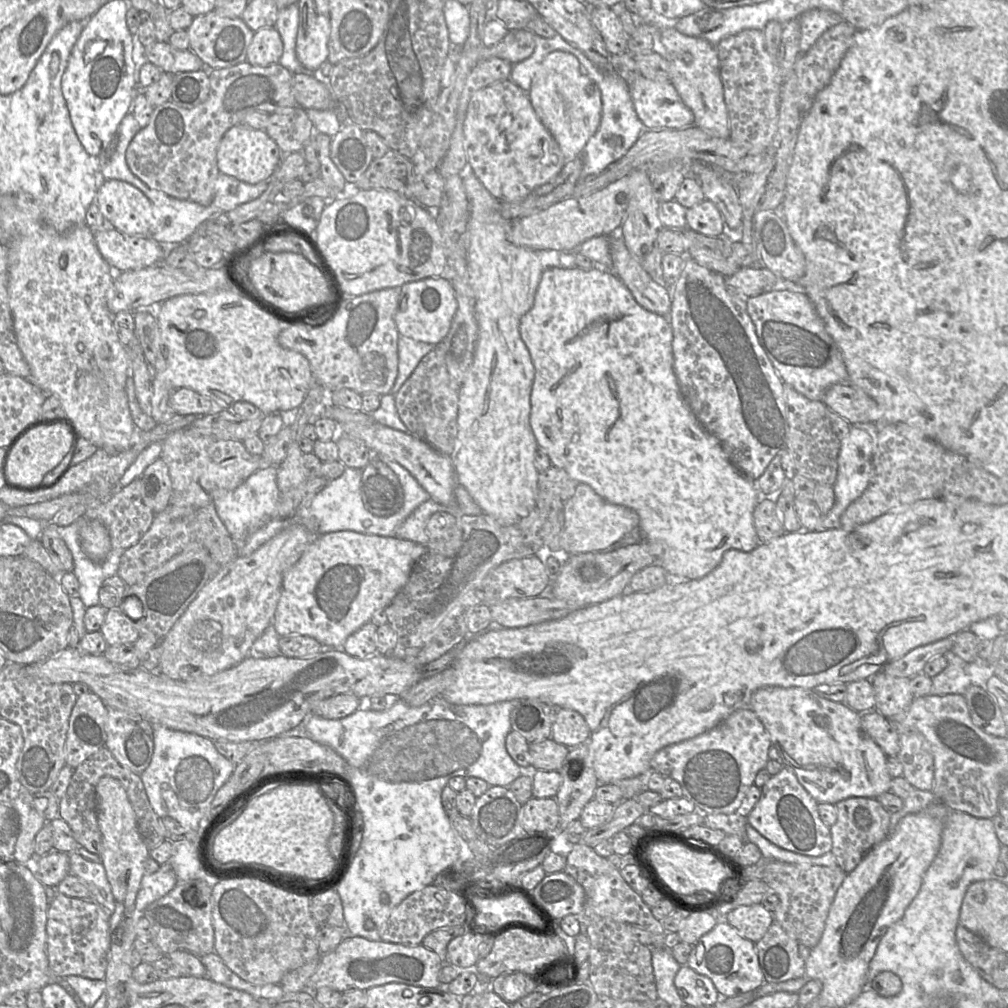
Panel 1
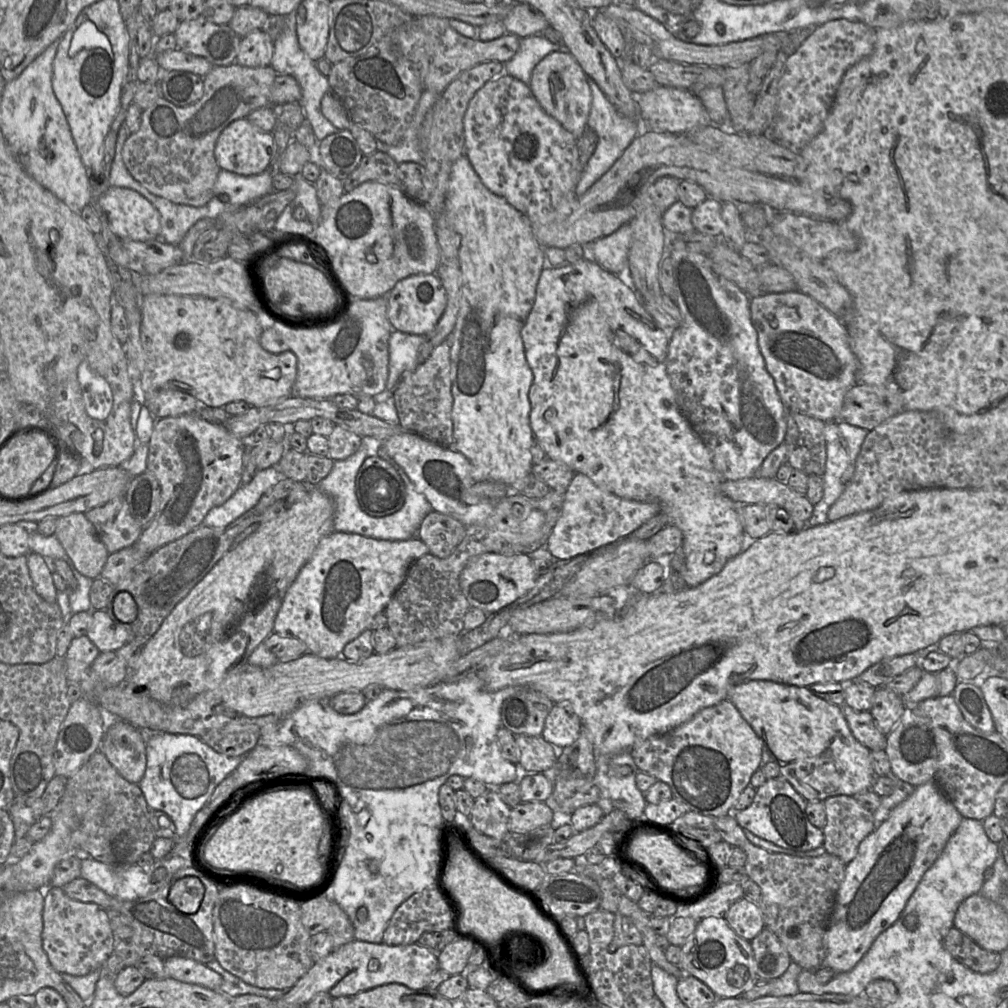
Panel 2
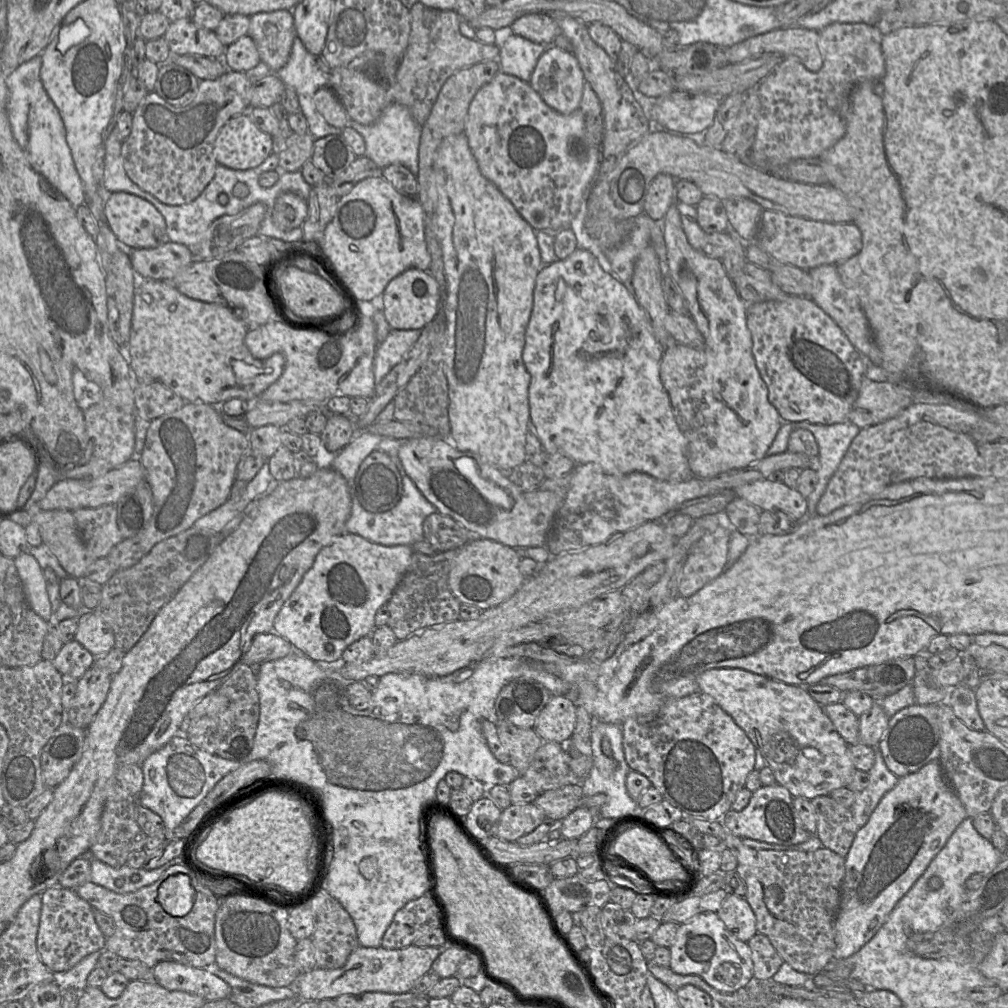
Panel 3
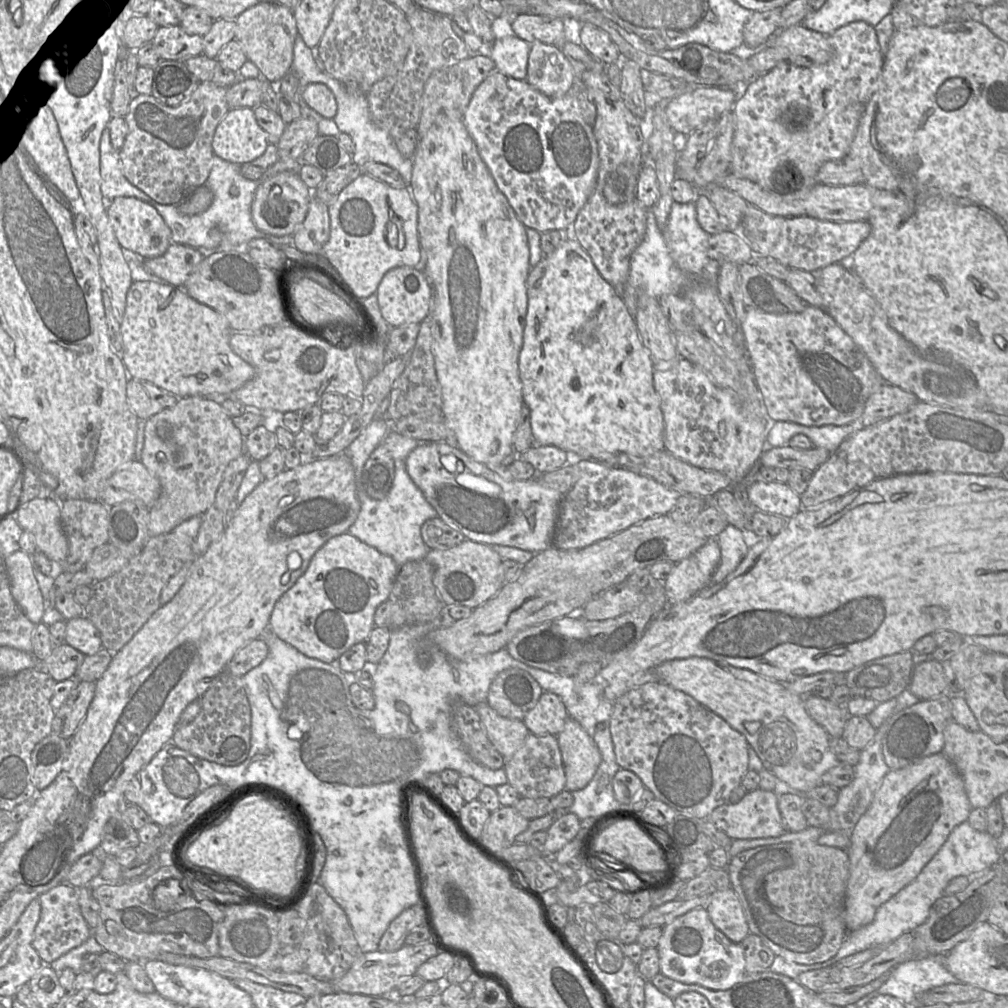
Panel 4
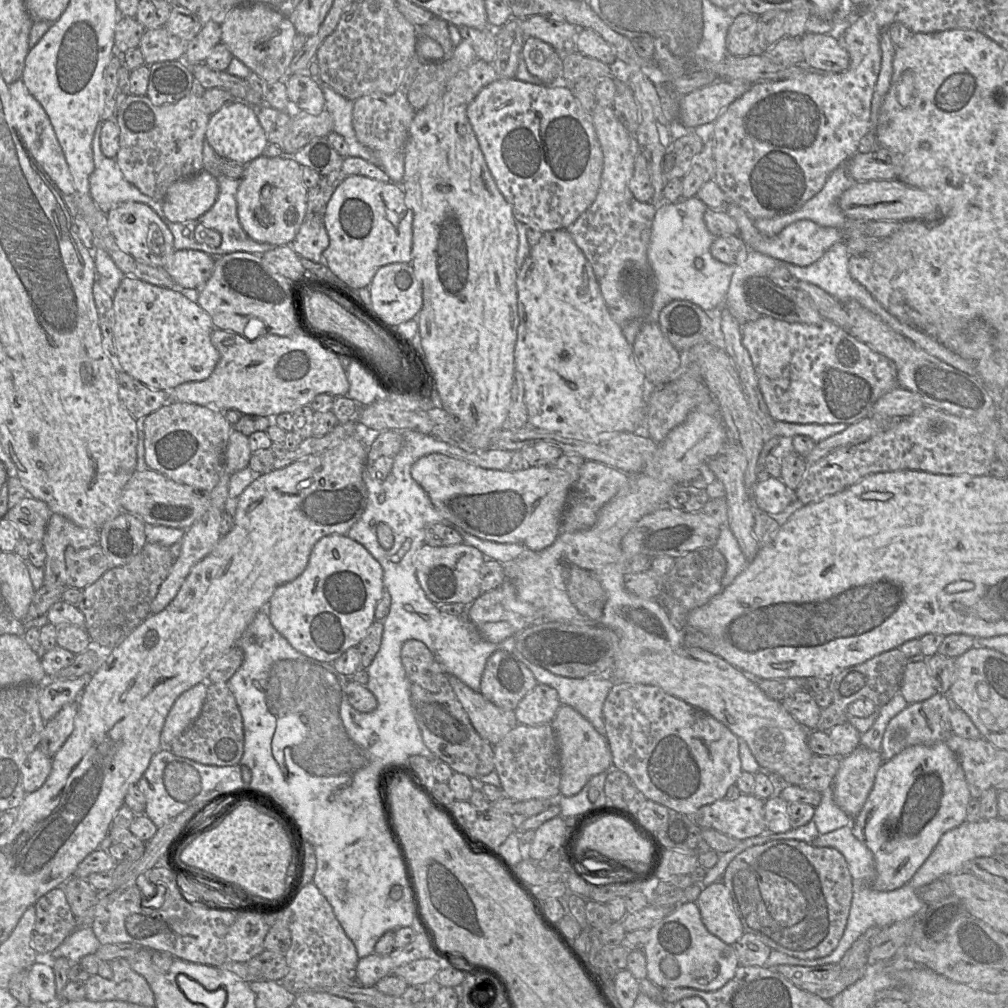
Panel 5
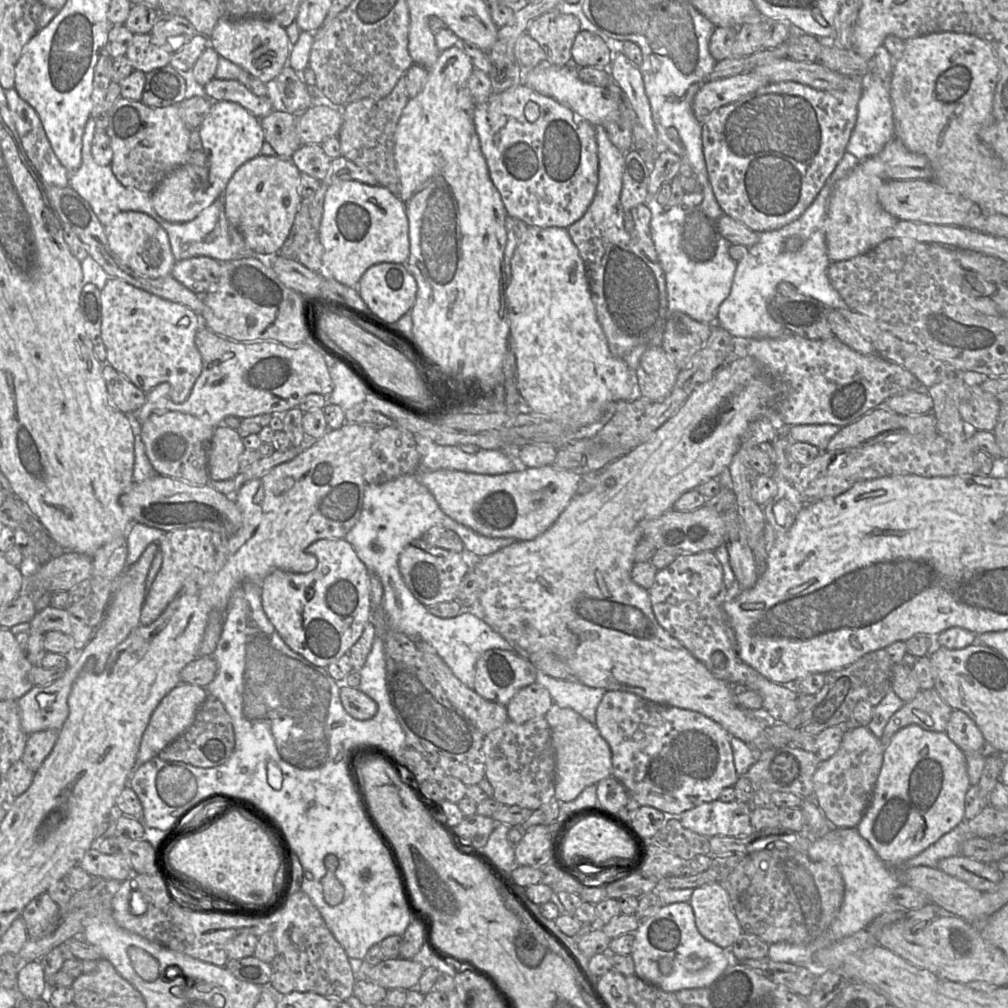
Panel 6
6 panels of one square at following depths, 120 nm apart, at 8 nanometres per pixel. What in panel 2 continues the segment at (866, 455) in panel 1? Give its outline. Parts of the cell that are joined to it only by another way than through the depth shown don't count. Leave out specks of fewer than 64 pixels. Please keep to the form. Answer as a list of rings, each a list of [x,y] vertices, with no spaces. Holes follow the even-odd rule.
[[[843,420],[826,422],[824,437],[826,440],[827,459],[825,472],[823,476],[821,476],[824,483],[823,497],[813,506],[813,513],[807,522],[808,526],[815,527],[828,522],[828,510],[851,481],[855,472],[856,459],[868,433],[868,430],[850,425]]]

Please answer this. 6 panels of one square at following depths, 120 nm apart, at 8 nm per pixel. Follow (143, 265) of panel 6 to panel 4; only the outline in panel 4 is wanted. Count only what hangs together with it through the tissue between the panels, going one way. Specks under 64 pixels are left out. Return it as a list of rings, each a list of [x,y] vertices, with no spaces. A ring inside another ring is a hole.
[[[116,197],[107,201],[107,216],[119,245],[136,259],[162,255],[171,242],[171,231],[161,215],[149,203],[135,197]]]

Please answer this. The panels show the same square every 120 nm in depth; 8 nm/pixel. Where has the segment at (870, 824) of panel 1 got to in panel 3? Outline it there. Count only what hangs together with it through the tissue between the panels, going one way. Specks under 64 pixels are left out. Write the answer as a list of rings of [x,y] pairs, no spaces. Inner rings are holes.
[[[828,796],[810,800],[816,814],[816,836],[823,847],[846,858],[859,830],[849,808]]]

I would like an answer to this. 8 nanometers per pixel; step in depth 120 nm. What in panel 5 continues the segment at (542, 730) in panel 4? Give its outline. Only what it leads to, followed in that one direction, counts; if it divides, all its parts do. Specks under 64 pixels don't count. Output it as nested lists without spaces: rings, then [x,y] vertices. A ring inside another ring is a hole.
[[[537,683],[519,702],[514,713],[518,724],[527,726],[549,724],[560,705],[558,694],[553,688]]]

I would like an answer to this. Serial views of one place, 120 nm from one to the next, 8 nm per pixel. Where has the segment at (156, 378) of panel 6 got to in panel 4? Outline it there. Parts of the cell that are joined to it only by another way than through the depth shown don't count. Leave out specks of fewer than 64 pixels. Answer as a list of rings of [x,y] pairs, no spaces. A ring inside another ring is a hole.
[[[164,281],[132,282],[126,296],[121,334],[122,361],[129,378],[152,382],[178,398],[229,394],[255,376],[255,369],[231,349],[232,330],[225,317],[193,299],[183,287]]]

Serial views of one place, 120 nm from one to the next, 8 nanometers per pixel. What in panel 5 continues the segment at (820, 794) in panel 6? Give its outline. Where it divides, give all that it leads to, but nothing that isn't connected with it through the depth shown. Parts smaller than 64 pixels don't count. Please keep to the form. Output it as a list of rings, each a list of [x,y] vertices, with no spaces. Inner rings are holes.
[[[861,744],[852,753],[840,758],[840,767],[830,786],[833,789],[834,802],[853,819],[863,809],[883,762],[880,751],[870,750]]]

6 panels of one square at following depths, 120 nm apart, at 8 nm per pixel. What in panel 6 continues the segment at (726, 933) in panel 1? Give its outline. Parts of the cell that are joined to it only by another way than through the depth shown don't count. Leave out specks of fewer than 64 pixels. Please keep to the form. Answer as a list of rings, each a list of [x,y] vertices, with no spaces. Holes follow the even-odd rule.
[[[689,902],[664,905],[655,915],[640,921],[634,931],[630,954],[635,975],[665,992],[675,993],[683,989],[709,986],[732,962],[730,949],[718,947],[699,933]]]

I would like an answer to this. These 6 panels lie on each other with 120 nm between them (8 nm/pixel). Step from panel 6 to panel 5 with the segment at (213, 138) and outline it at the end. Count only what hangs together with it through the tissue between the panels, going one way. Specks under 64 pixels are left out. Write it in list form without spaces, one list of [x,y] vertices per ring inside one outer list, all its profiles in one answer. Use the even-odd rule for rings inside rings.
[[[239,101],[225,105],[210,116],[205,137],[220,157],[242,165],[247,165],[261,156],[268,143],[265,131],[258,121],[256,109]],[[202,170],[169,186],[161,201],[164,215],[171,222],[196,220],[214,205],[218,194],[217,178]]]

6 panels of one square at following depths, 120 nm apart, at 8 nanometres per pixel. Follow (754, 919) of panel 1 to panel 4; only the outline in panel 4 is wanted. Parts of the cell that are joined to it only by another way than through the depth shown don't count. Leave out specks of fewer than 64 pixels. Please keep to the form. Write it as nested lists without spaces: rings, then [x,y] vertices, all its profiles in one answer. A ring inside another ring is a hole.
[[[732,888],[712,891],[706,910],[713,925],[732,942],[740,944],[750,934],[741,902]]]

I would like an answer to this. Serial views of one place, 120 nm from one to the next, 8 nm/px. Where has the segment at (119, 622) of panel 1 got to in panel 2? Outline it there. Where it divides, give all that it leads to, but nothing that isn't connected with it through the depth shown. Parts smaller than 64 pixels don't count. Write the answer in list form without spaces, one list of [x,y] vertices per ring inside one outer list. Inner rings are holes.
[[[93,610],[92,617],[93,623],[88,629],[86,636],[100,652],[117,651],[128,643],[128,633],[125,629],[125,624],[114,622],[105,610]]]

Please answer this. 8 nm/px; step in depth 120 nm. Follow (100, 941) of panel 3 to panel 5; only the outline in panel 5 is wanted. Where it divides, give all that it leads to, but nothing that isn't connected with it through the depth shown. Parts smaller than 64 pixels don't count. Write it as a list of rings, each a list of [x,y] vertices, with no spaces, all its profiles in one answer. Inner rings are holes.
[[[62,888],[49,891],[34,906],[36,922],[31,946],[38,954],[51,953],[77,929],[76,917]]]

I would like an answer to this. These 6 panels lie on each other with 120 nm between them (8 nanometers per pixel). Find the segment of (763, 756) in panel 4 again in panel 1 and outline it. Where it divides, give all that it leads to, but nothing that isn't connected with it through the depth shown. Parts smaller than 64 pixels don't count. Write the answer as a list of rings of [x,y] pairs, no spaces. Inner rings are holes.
[[[765,686],[754,692],[749,707],[768,731],[771,743],[780,755],[780,763],[796,775],[799,783],[817,803],[836,805],[853,797],[876,799],[889,792],[892,777],[887,769],[887,756],[862,731],[861,714],[846,703],[823,698],[812,689]]]

